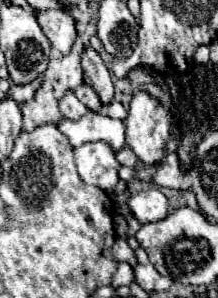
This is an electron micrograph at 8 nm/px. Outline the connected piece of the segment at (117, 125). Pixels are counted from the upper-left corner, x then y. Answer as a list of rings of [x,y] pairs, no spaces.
[[[91,110],[77,122],[63,118],[57,128],[67,136],[73,148],[79,148],[85,142],[109,142],[113,152],[119,152],[125,146],[125,124]]]

